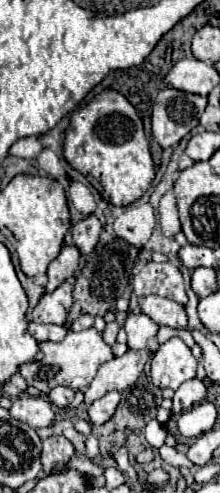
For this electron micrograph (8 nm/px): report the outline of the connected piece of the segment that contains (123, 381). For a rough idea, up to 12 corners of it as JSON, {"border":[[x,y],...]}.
{"border":[[130,349],[102,363],[84,393],[90,405],[124,391],[142,375],[150,349]]}

